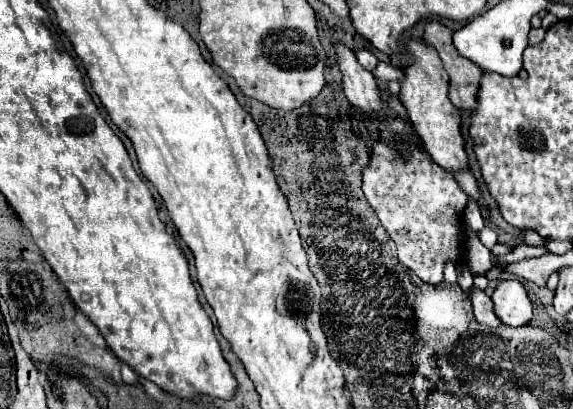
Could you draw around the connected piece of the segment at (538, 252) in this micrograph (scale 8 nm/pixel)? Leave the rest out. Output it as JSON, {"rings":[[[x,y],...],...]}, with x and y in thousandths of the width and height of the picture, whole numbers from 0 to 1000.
{"rings":[[[906,599],[885,623],[871,626],[871,636],[876,643],[876,648],[883,650],[906,636],[911,636],[913,631],[946,626],[948,621],[953,619],[956,616],[949,601],[925,604],[920,599]]]}

